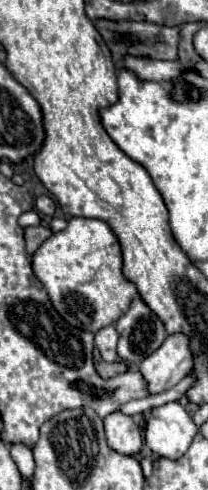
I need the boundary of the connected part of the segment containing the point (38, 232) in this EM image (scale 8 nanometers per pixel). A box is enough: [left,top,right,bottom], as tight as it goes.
[25,225,51,255]

